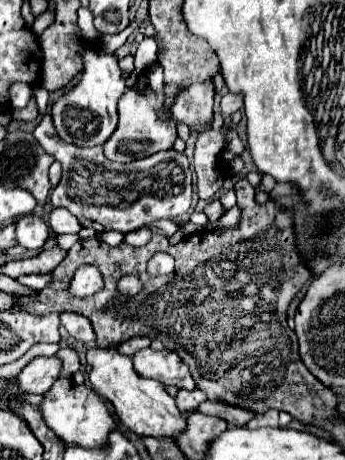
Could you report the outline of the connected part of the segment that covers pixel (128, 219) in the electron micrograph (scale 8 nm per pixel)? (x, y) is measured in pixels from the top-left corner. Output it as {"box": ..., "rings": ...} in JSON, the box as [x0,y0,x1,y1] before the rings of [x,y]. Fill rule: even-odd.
{"box":[33,88,191,234],"rings":[[[35,88],[37,108],[39,108],[39,124],[33,130],[33,136],[37,142],[49,152],[57,162],[61,162],[63,176],[57,188],[51,190],[51,204],[67,208],[73,216],[77,216],[79,224],[83,228],[93,228],[97,234],[103,230],[119,230],[123,234],[133,232],[143,226],[151,226],[157,220],[165,218],[177,218],[185,214],[191,208],[191,170],[185,154],[167,150],[157,152],[149,158],[141,158],[129,164],[117,164],[111,162],[101,146],[93,148],[79,148],[75,144],[63,142],[51,122],[51,116],[47,114],[47,102],[49,94],[45,88]],[[141,190],[141,196],[139,196]],[[135,194],[135,202],[133,202]]]}

